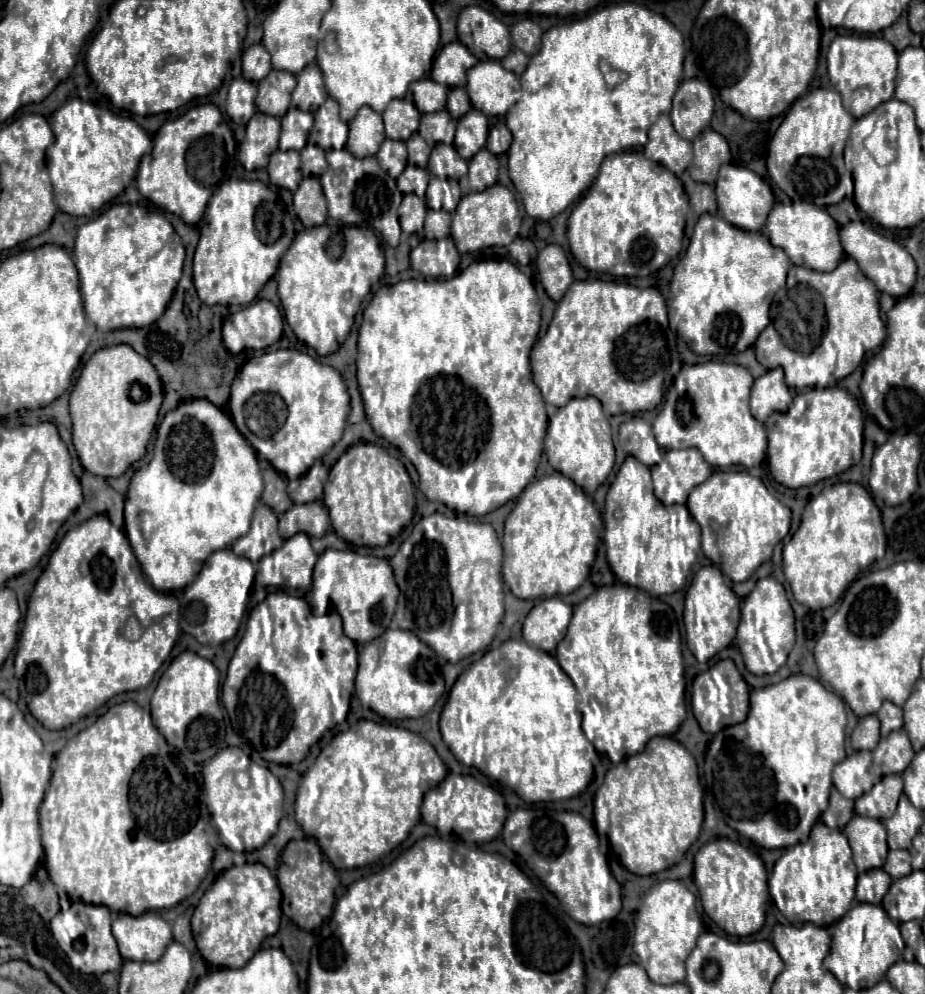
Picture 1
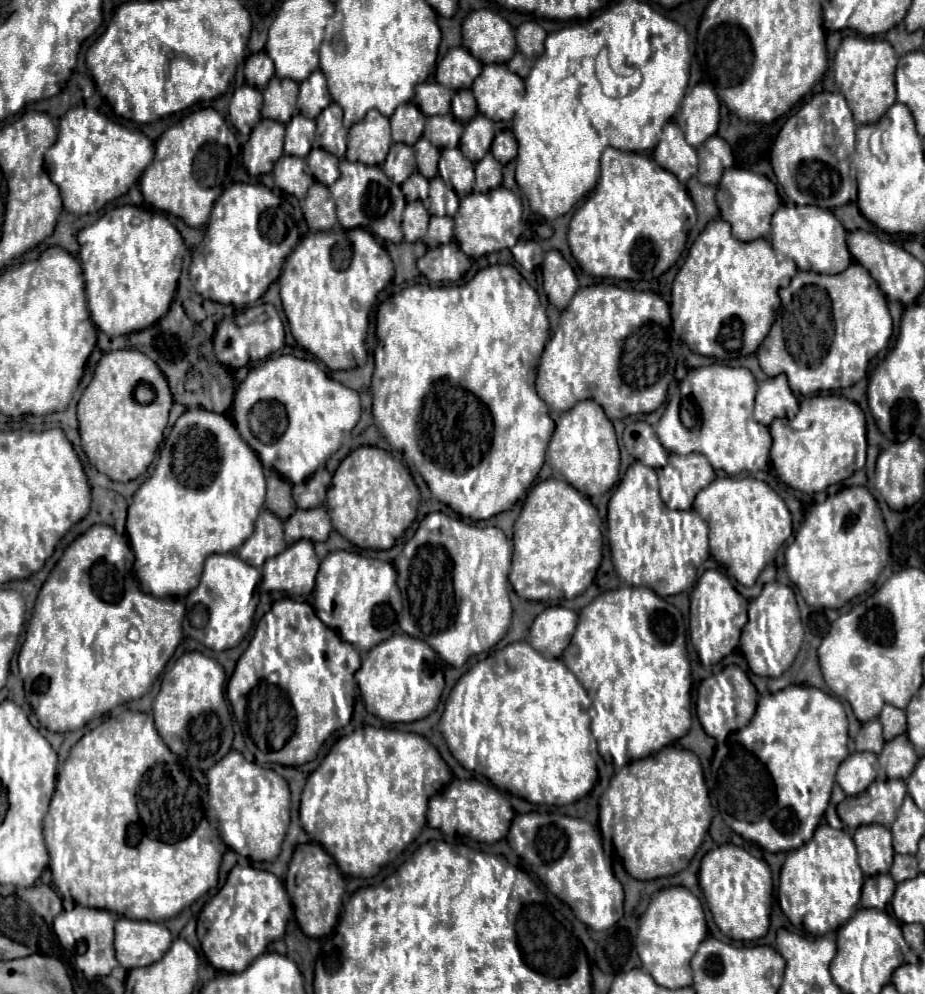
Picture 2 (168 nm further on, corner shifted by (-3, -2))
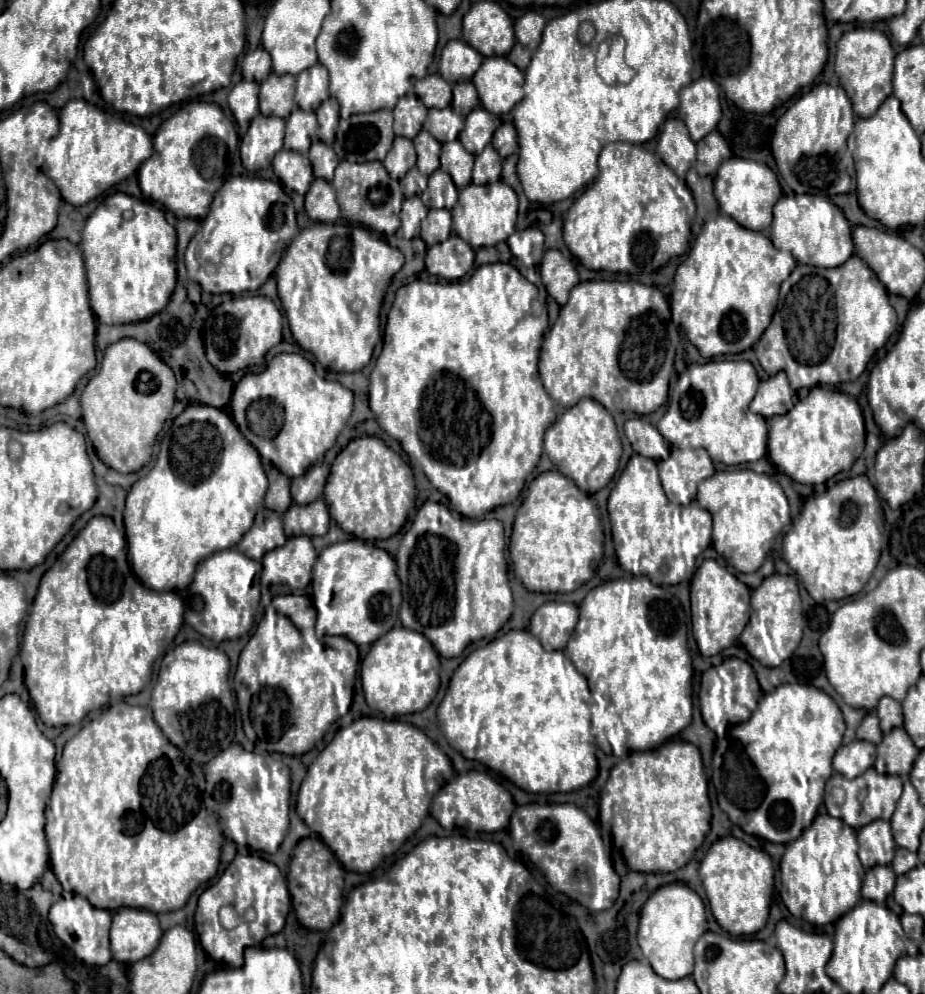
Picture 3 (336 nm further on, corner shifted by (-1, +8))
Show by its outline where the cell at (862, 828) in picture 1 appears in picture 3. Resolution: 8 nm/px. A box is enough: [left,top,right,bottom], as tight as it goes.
[857,820,895,868]

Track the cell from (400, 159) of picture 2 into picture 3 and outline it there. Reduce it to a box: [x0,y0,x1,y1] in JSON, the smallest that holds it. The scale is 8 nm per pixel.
[383,138,415,180]

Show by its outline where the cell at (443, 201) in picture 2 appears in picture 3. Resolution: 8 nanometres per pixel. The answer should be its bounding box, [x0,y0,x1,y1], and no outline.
[421,169,458,210]

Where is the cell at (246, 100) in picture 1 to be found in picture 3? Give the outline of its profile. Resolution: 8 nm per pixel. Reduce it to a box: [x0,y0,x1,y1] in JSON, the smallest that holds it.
[229,80,259,136]

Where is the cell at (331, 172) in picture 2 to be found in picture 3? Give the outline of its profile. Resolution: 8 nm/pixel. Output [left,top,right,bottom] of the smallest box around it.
[309,140,339,182]

